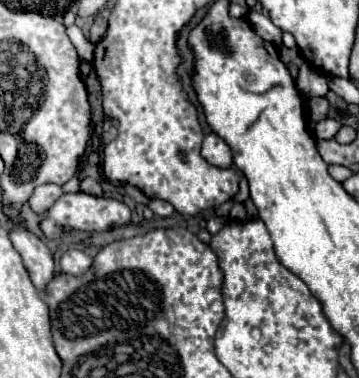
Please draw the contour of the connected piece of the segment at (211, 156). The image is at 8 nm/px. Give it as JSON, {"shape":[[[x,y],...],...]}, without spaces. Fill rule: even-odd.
{"shape":[[[208,133],[202,141],[202,157],[216,167],[232,167],[232,153],[224,139],[216,133]]]}

